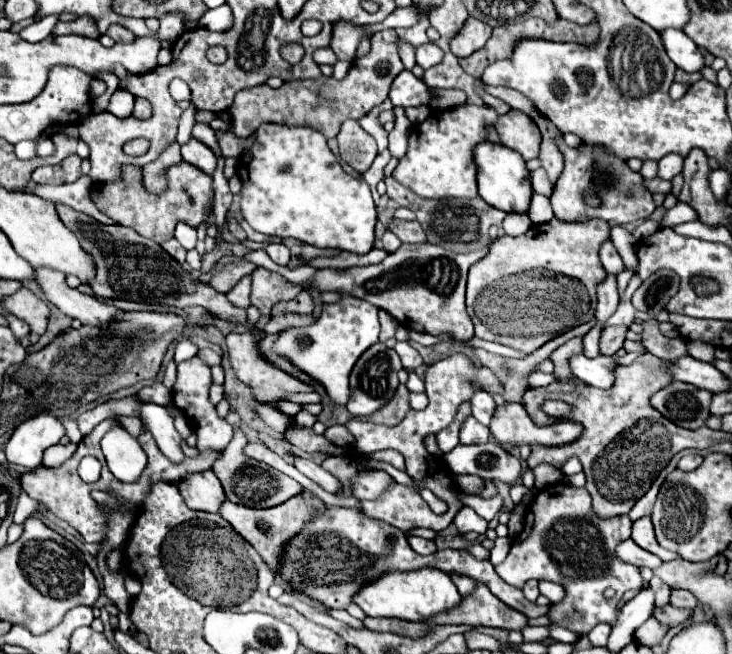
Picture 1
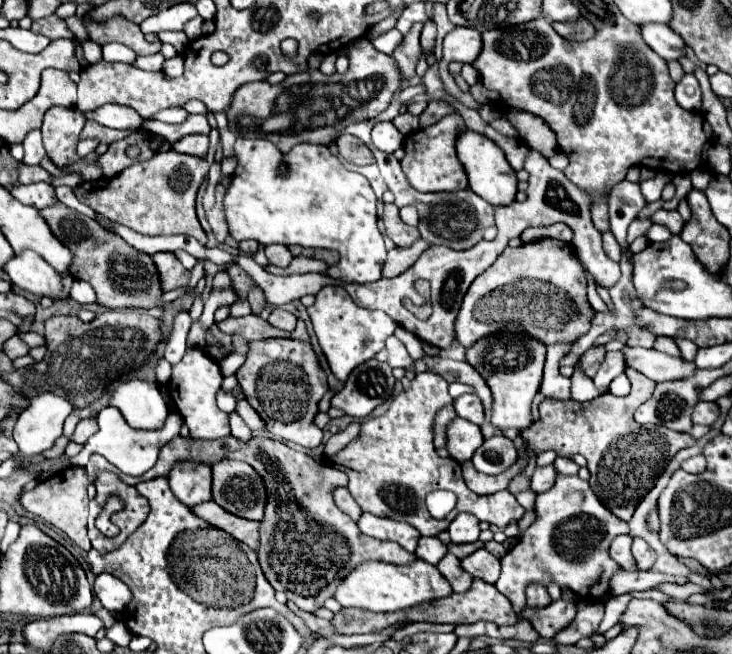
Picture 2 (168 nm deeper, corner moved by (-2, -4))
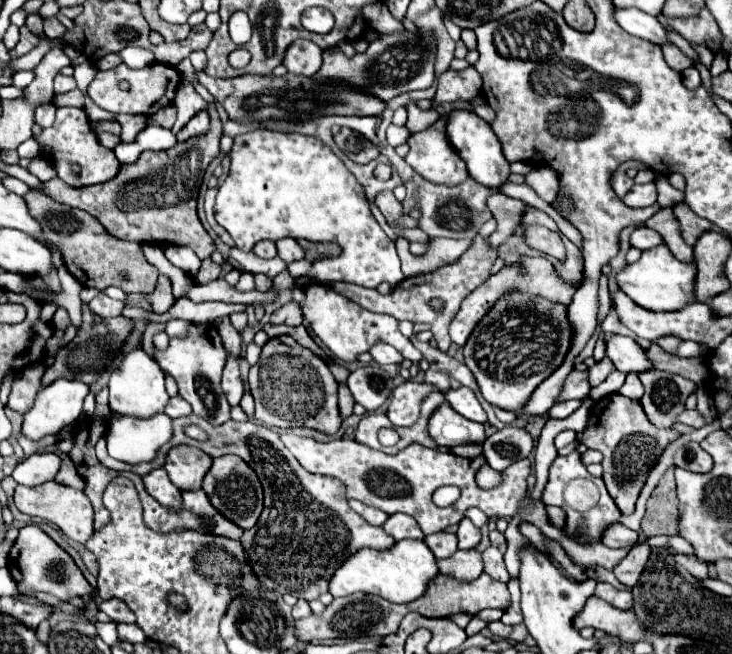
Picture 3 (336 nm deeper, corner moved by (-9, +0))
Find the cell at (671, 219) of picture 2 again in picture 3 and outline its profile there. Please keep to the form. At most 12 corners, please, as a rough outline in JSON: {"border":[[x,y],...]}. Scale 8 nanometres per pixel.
{"border":[[672,209],[654,213],[646,227],[658,231],[676,259],[692,261]]}

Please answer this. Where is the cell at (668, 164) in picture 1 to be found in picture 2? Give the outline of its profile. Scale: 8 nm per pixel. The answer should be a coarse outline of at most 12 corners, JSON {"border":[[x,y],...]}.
{"border":[[657,173],[655,179],[641,181],[643,199],[657,201],[667,175]]}

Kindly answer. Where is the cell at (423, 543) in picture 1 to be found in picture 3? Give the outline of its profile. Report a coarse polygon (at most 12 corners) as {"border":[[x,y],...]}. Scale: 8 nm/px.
{"border":[[448,531],[426,535],[426,545],[436,559],[450,557],[456,535]]}

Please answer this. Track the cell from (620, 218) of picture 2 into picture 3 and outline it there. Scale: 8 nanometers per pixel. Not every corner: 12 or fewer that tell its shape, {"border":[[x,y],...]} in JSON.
{"border":[[622,171],[614,173],[612,189],[622,199],[634,185]]}

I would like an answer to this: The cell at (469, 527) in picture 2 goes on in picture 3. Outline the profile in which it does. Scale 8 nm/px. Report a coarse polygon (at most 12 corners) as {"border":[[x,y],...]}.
{"border":[[464,517],[458,525],[458,549],[474,549],[480,529]]}

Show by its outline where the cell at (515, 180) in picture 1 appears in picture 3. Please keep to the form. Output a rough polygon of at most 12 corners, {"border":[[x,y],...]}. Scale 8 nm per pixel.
{"border":[[452,111],[446,133],[468,173],[490,189],[510,177],[492,127]]}

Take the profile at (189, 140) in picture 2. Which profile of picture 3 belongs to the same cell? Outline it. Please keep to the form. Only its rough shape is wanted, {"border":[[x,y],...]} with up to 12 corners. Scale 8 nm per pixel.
{"border":[[208,111],[198,113],[182,131],[178,141],[204,135],[210,129]]}

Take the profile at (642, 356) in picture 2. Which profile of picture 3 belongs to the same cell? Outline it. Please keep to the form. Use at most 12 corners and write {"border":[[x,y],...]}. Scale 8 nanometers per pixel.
{"border":[[614,335],[606,355],[624,373],[654,369],[632,337]]}

